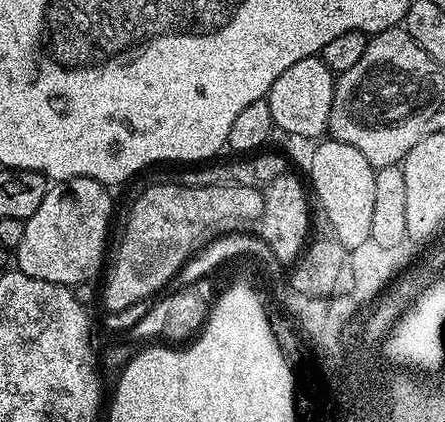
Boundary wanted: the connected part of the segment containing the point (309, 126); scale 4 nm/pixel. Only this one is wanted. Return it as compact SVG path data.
M312 55L303 61L295 61L295 65L286 69L279 76L279 81L271 85L267 96L274 128L278 132L298 135L301 139L320 140L329 129L334 82L335 72L327 69L327 65L318 56Z

